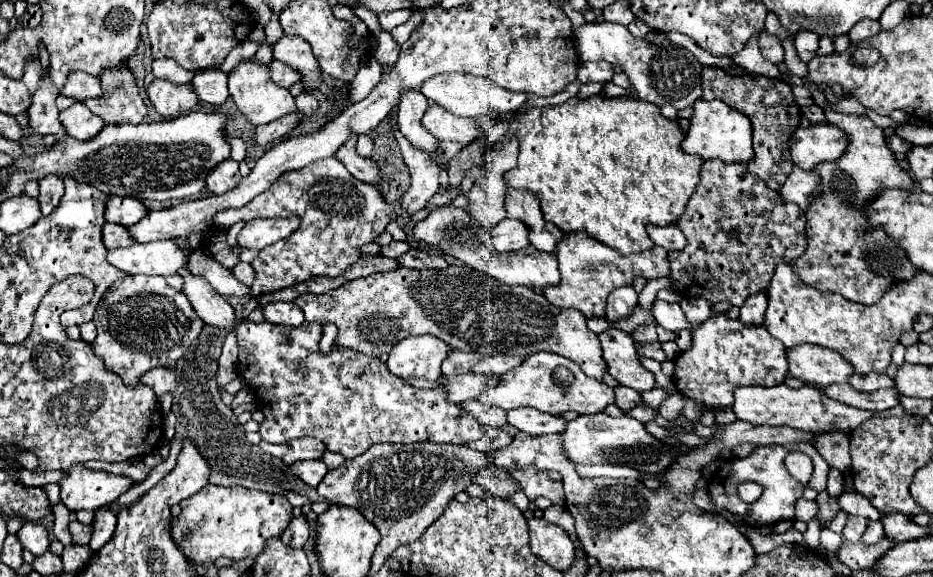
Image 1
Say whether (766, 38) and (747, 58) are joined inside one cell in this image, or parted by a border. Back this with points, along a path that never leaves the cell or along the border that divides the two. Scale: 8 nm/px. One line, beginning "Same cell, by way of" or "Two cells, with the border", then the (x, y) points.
Two cells, with the border (759, 34), (757, 46), (759, 47), (760, 53), (764, 56), (764, 59), (767, 59), (770, 63), (777, 64), (780, 66)

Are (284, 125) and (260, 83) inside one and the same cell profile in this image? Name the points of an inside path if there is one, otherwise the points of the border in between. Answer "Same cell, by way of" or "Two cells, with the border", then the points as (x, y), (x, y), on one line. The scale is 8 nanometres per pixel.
Two cells, with the border (256, 126), (271, 123), (272, 121), (275, 121), (276, 119), (283, 117), (284, 115), (289, 115), (293, 112), (298, 111)

